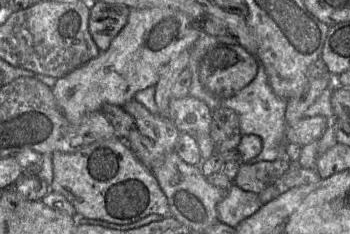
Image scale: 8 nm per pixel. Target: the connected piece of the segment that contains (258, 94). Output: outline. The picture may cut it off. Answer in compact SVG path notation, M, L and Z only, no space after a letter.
M202 35L190 48L190 59L187 69L191 72L192 82L189 88L189 96L203 101L211 111L219 108L229 108L235 111L239 117L240 132L243 135L254 134L262 140L261 152L248 163L254 164L260 161L274 161L280 156L280 151L286 143L285 114L288 100L277 96L269 85L265 69L260 65L258 73L253 81L230 98L219 98L207 91L199 79L200 61L206 52L219 44L236 45L237 40L232 36Z

